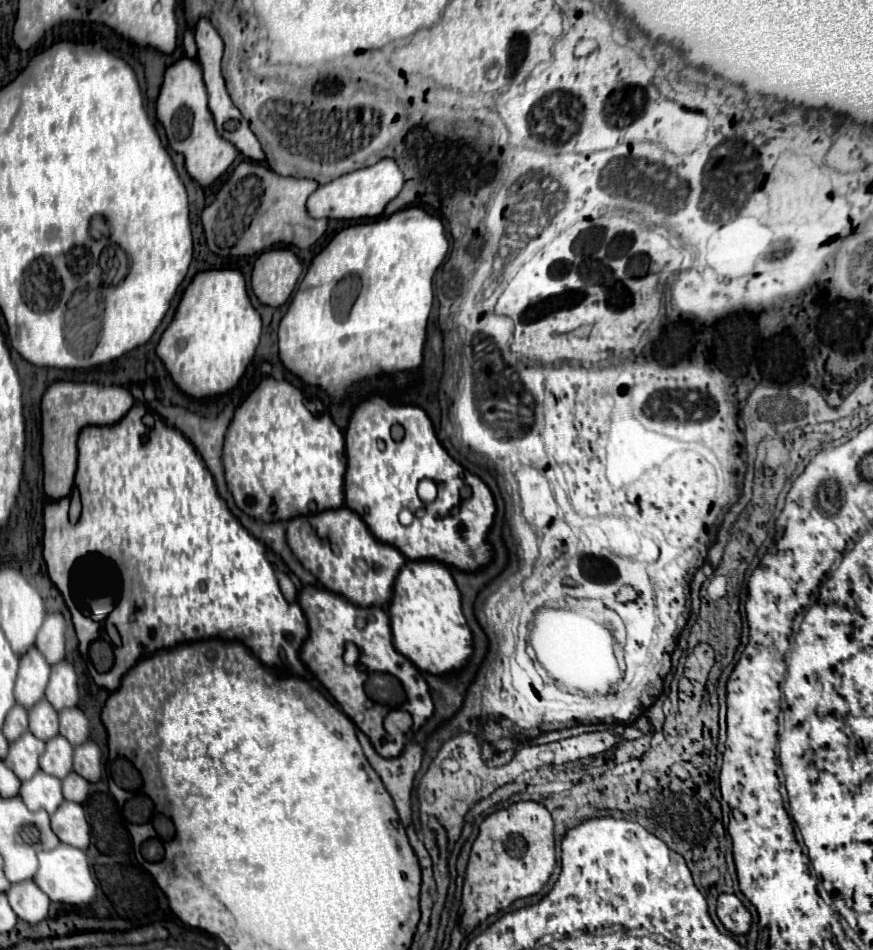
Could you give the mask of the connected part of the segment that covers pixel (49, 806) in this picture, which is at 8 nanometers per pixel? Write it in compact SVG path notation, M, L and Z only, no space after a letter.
M38 770L28 782L22 782L20 798L28 810L46 810L48 814L52 814L56 806L64 802L60 780L56 776L44 774L44 770Z

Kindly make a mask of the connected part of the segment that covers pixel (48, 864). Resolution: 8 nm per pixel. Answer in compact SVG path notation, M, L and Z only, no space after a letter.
M58 844L54 850L40 852L38 864L40 866L38 866L38 872L34 874L34 882L48 894L50 900L72 904L72 906L86 906L94 900L96 884L94 884L94 878L90 874L86 854L82 850Z

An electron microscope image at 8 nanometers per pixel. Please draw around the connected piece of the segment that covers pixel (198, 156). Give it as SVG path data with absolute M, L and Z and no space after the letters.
M182 56L174 64L170 64L164 72L164 82L160 88L160 96L156 100L156 116L162 122L170 146L184 154L186 158L186 170L188 174L200 184L210 186L222 172L228 170L228 166L236 158L236 146L232 142L220 138L216 132L212 114L208 110L208 94L202 82L200 64L188 56Z

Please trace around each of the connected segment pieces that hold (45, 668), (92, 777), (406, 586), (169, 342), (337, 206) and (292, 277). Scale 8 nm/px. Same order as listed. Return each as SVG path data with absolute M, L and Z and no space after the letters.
M32 646L32 650L20 656L20 668L14 688L16 702L22 704L26 710L30 710L36 702L40 702L40 698L44 698L48 676L50 676L50 666L46 658L36 650L36 646Z
M84 742L74 748L74 772L88 782L100 780L100 748L94 742Z
M406 558L394 580L388 614L396 650L410 658L416 668L430 674L444 674L462 668L470 658L472 632L462 614L456 582L442 562Z
M204 270L186 286L156 354L178 388L194 398L224 394L238 384L262 332L260 314L250 304L240 270Z
M386 158L376 162L374 166L354 170L350 174L344 174L328 184L322 184L316 188L316 192L310 194L306 208L312 218L334 218L334 220L360 220L360 218L376 218L384 212L386 204L402 190L404 176L394 160Z
M288 248L266 250L258 256L252 270L252 290L262 304L282 306L294 292L302 274L302 264Z

